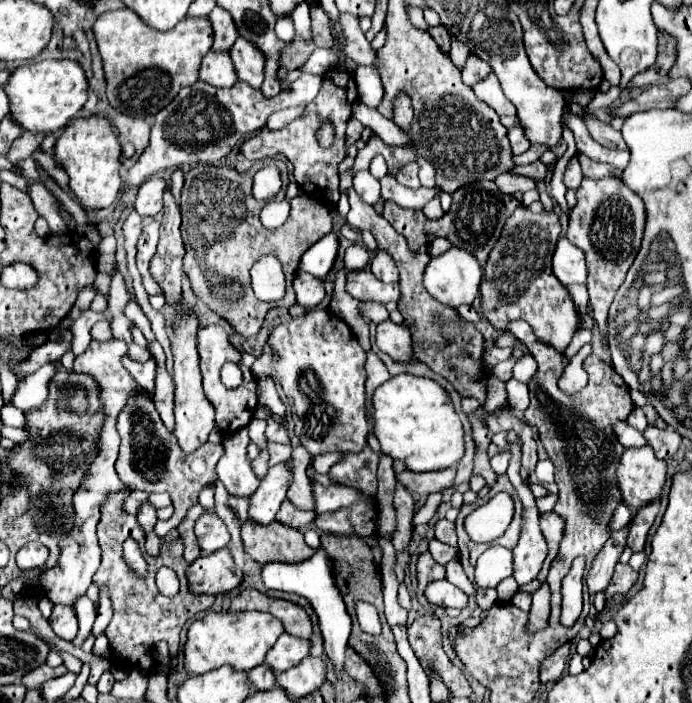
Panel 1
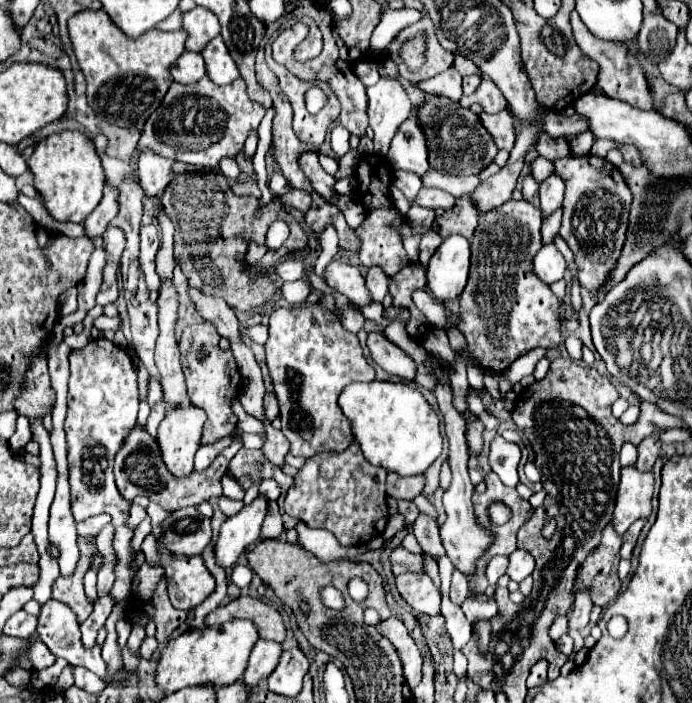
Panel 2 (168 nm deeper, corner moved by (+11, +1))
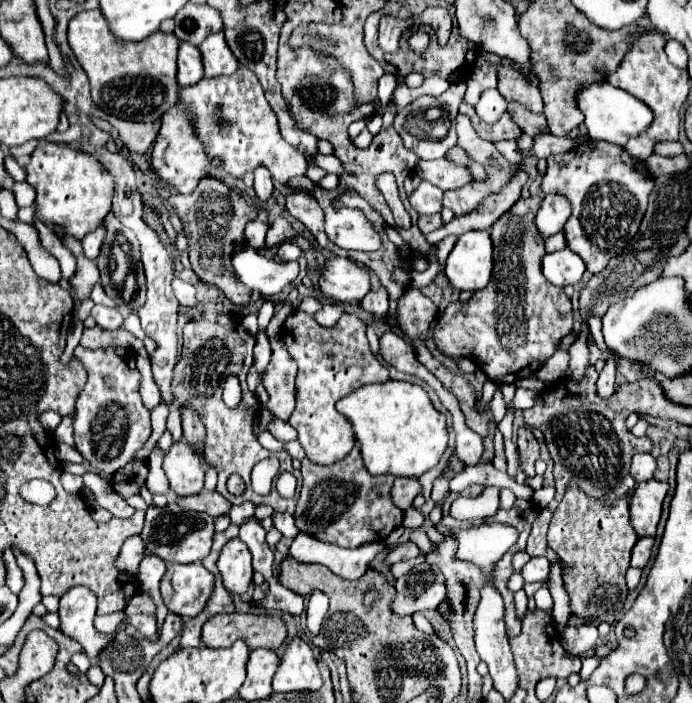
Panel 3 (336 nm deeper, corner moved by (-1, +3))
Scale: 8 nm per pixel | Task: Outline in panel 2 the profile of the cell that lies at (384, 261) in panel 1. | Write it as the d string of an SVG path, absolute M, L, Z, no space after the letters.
M370 267L366 275L366 287L370 291L372 303L382 303L386 293L388 293L388 283L390 279L380 271L380 267Z

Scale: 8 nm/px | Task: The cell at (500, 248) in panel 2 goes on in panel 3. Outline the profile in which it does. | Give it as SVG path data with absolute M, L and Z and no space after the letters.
M532 195L530 199L518 199L518 201L512 205L512 209L506 211L506 213L500 217L500 221L496 221L496 223L490 227L490 237L492 237L492 245L494 245L494 269L492 269L492 277L490 277L488 285L486 285L484 289L476 291L476 293L470 297L470 301L462 305L462 309L452 309L452 303L450 303L450 305L444 309L444 315L442 315L442 319L440 319L440 323L438 323L438 327L434 329L434 343L436 343L436 347L438 347L444 355L448 355L448 357L460 357L460 355L462 355L462 357L472 359L472 361L488 375L488 379L494 381L494 383L516 383L518 379L524 379L524 377L534 375L534 373L540 369L540 365L556 351L560 339L566 337L568 333L572 333L572 303L570 303L568 295L566 295L560 287L552 285L552 283L542 275L542 265L540 265L540 261L542 261L542 257L546 255L546 251L544 251L544 237L540 235L540 231L536 229L536 223L534 223L534 217L536 217L540 205L542 205L542 199L536 197L536 195Z

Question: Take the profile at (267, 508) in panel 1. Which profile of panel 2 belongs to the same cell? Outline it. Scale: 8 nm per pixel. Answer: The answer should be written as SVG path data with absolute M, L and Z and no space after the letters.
M258 497L252 505L244 507L238 515L224 521L216 541L216 563L224 569L238 565L240 555L260 537L260 525L268 513L268 503Z

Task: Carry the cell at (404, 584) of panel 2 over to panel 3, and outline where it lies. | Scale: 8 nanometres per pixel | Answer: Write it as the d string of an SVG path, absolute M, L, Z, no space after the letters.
M430 563L414 565L406 575L398 577L396 591L398 595L392 603L392 611L398 615L438 609L438 605L446 599L444 575Z

